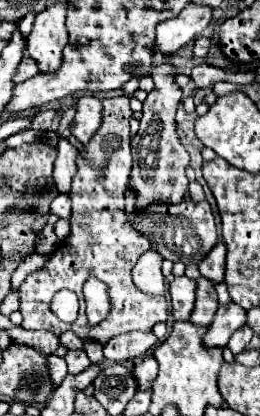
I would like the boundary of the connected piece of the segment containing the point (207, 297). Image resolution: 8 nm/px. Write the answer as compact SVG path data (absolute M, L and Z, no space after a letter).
M207 278L197 280L197 300L191 314L191 322L199 326L209 326L213 322L215 310L217 310L217 292L215 284Z

